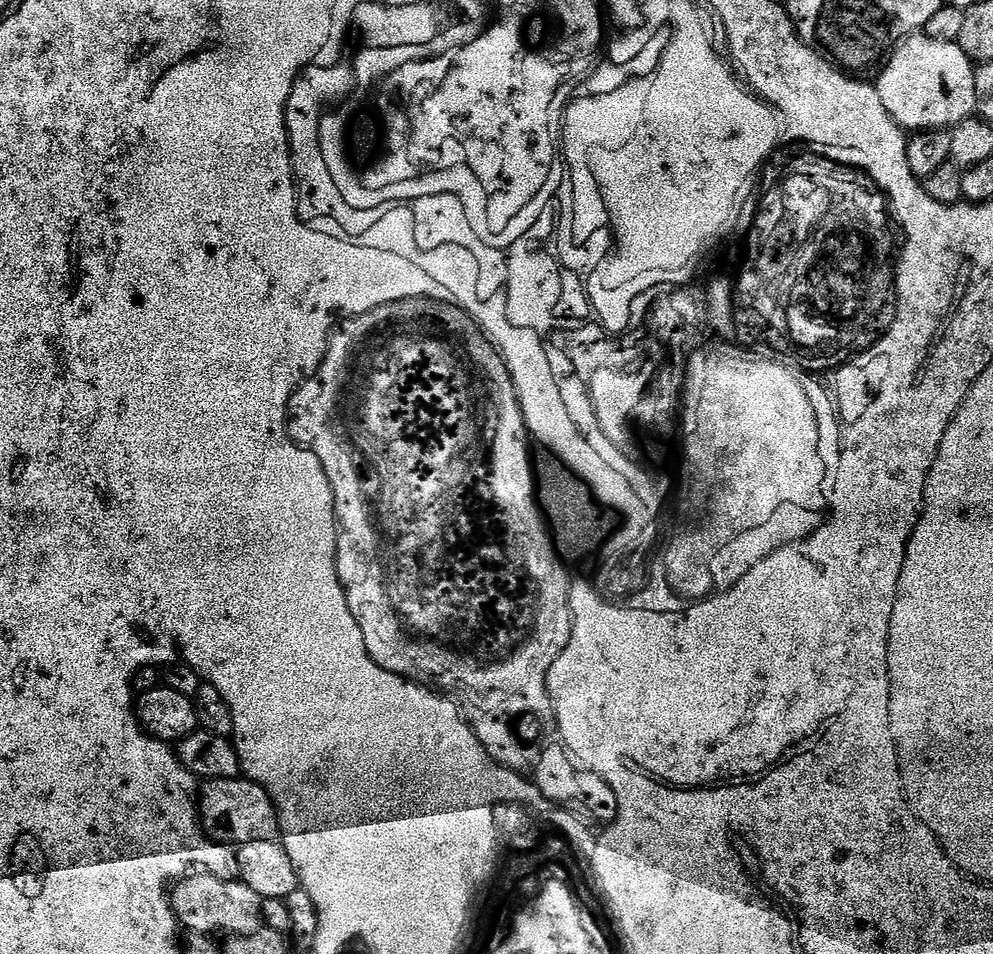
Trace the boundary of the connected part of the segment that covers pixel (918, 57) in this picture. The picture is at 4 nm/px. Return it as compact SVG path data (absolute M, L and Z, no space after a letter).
M913 34L908 39L901 40L892 49L886 63L879 69L881 70L880 77L874 80L874 87L882 106L901 128L905 130L948 130L977 111L976 68L974 61L964 53L955 39L939 40L936 36L924 35L928 34Z

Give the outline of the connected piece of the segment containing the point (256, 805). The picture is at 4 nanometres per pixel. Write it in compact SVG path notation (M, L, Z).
M205 780L198 792L198 815L200 826L209 840L229 846L239 846L246 842L279 841L280 815L274 802L262 786L253 780Z

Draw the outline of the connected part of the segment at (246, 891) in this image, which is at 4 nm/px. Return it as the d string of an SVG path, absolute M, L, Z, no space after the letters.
M207 870L199 874L188 874L171 889L170 899L177 921L189 932L210 937L215 937L216 932L224 932L225 937L253 936L259 928L264 927L262 906L265 901L240 878L219 880Z

